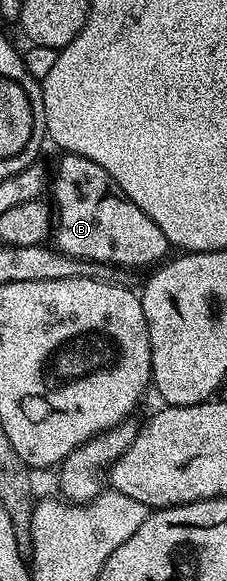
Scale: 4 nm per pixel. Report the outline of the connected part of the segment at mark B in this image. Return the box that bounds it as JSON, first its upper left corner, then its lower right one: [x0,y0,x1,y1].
[51,153,170,263]

